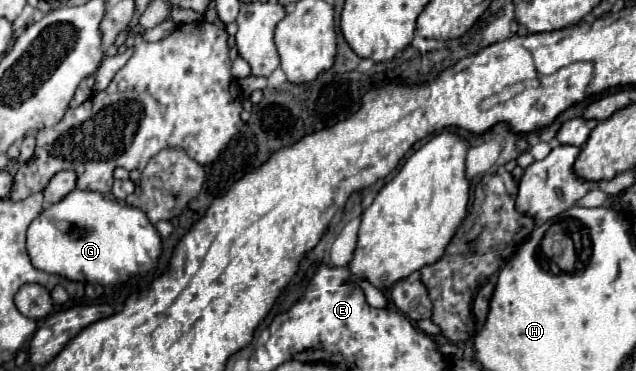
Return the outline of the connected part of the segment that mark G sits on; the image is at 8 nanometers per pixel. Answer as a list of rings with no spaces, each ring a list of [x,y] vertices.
[[[72,190],[64,200],[46,208],[28,228],[28,256],[34,268],[64,276],[72,282],[90,282],[100,286],[118,286],[132,276],[144,276],[158,266],[162,254],[162,238],[154,224],[140,212],[140,208],[122,206],[116,200],[108,200],[98,192]]]

